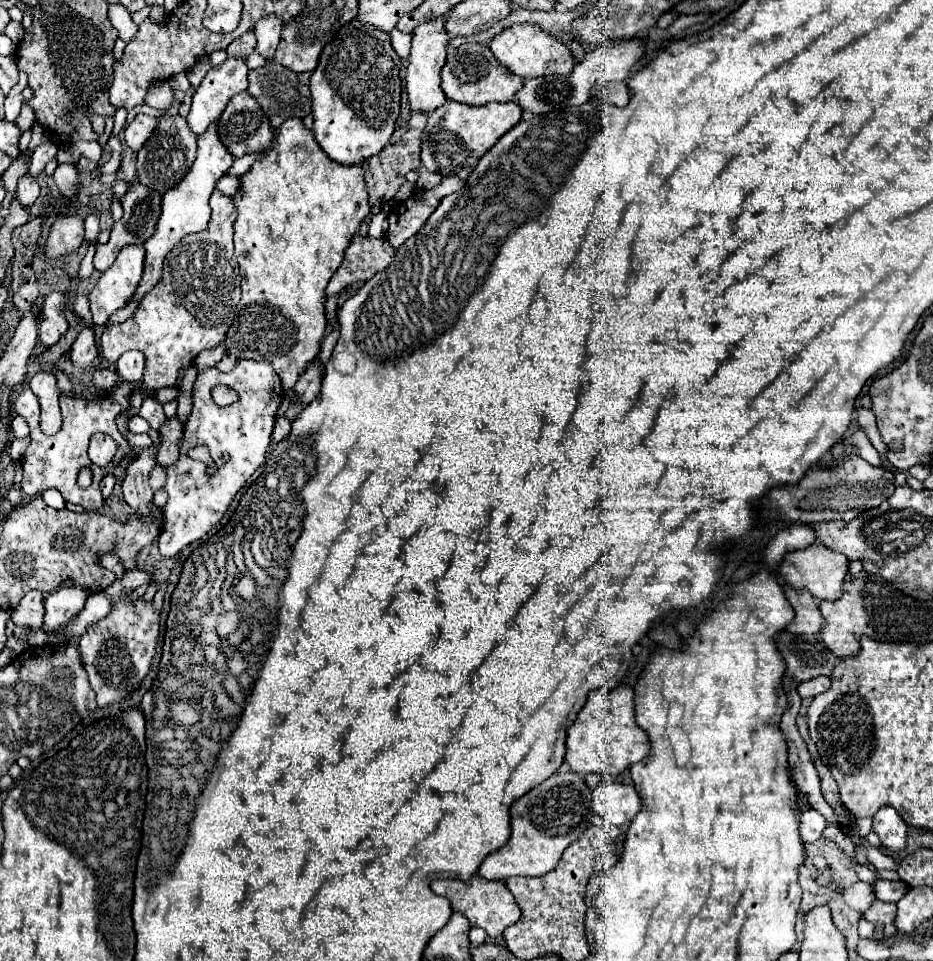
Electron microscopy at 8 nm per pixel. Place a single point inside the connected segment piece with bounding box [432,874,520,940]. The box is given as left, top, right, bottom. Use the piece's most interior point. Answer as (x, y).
(488, 904)

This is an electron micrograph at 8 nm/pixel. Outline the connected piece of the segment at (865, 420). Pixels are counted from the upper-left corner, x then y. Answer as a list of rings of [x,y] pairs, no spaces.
[[[860,408],[860,412],[858,412],[858,422],[860,422],[860,426],[862,428],[866,428],[866,434],[868,434],[868,438],[870,438],[870,442],[874,444],[874,448],[880,452],[880,454],[886,454],[886,444],[882,442],[882,436],[880,436],[880,432],[878,432],[878,428],[876,428],[876,422],[874,422],[874,412],[872,410],[864,410],[864,408]]]

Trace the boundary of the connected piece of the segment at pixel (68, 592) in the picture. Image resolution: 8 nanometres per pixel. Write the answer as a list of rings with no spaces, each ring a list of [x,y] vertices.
[[[64,586],[54,590],[46,600],[44,600],[44,622],[40,630],[44,632],[54,632],[64,628],[72,616],[76,616],[88,598],[88,592],[78,586]]]

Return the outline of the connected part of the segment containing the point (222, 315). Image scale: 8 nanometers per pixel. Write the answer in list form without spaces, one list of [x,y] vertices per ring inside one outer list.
[[[214,190],[210,196],[210,208],[212,208],[212,216],[210,216],[208,228],[204,232],[184,236],[174,246],[174,250],[168,252],[164,260],[162,280],[154,286],[154,290],[150,290],[150,294],[146,294],[136,314],[124,324],[106,328],[102,334],[100,346],[102,346],[104,360],[108,364],[116,364],[116,360],[128,350],[140,350],[146,356],[146,370],[140,382],[144,390],[176,386],[180,370],[188,368],[202,350],[222,344],[234,320],[234,308],[240,302],[240,266],[238,266],[238,260],[234,258],[234,246],[232,246],[232,232],[234,232],[232,224],[236,220],[236,210],[232,206],[232,198],[220,194],[218,190]]]

